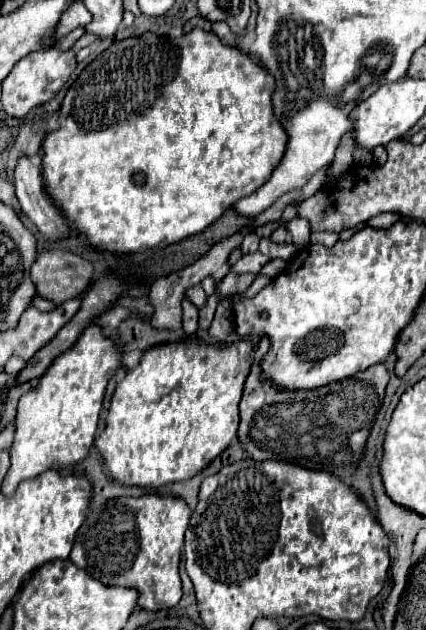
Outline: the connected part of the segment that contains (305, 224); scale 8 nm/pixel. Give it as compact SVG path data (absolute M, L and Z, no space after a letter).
M295 217L291 221L284 224L291 237L293 237L293 243L297 247L305 247L305 243L309 243L309 233L311 233L311 225L305 217Z

